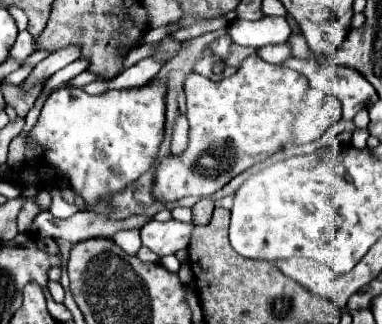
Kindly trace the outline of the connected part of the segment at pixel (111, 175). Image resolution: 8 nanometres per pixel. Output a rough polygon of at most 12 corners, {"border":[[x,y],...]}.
{"border":[[164,79],[46,99],[40,189],[122,193],[164,139]]}

